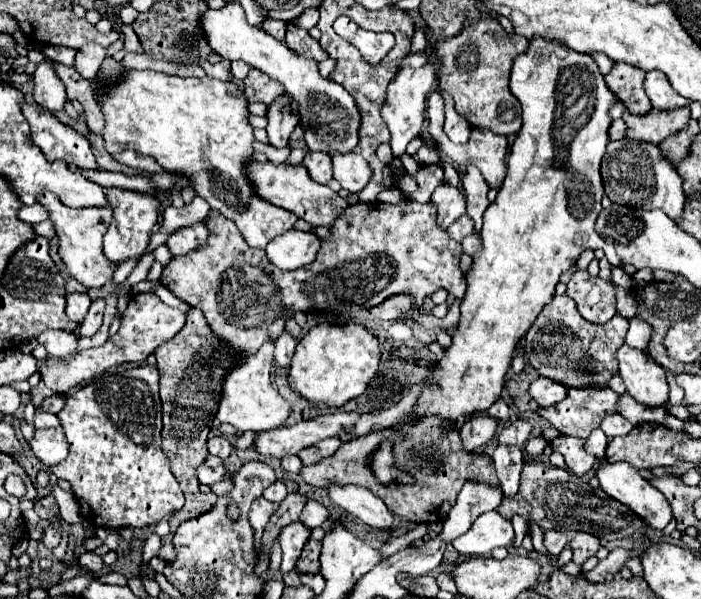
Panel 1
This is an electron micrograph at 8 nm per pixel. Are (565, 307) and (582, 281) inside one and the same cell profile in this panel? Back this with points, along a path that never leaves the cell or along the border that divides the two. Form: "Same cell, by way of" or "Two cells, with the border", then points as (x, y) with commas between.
Two cells, with the border (565, 294), (569, 295), (576, 302), (580, 315), (590, 323), (607, 323), (617, 312)

